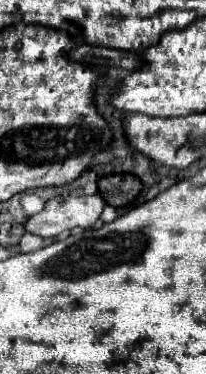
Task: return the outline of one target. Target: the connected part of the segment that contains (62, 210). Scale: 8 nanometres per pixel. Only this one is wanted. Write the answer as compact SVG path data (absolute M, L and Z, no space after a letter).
M100 194L92 196L60 196L46 202L40 214L34 214L26 220L24 228L30 234L42 238L54 238L72 228L92 228L100 218L104 208L104 198Z

